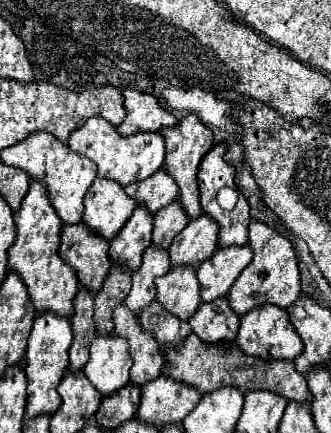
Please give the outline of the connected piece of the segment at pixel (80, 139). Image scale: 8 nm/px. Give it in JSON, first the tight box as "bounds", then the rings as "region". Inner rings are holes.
{"bounds":[68,117,164,187],"region":[[[98,117],[88,119],[80,129],[76,129],[70,135],[68,147],[74,153],[94,161],[98,167],[100,179],[116,181],[122,187],[148,179],[164,165],[164,141],[162,141],[160,133],[136,133],[132,137],[122,137],[122,135],[118,135],[114,125],[110,125],[108,121],[98,119]]]}

